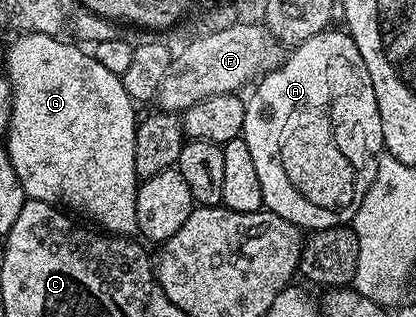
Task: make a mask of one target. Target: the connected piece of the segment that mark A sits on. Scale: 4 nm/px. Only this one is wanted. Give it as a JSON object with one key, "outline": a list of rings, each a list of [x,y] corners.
{"outline":[[[344,29],[324,30],[321,34],[311,36],[310,39],[294,45],[291,52],[293,55],[290,58],[288,55],[281,65],[268,71],[252,87],[252,90],[254,89],[253,95],[248,95],[245,103],[241,137],[244,138],[247,148],[251,151],[255,173],[259,175],[259,188],[263,188],[264,209],[270,210],[272,214],[277,214],[283,220],[301,227],[302,231],[305,232],[322,230],[332,226],[343,226],[352,223],[355,212],[359,212],[359,204],[363,204],[363,196],[367,196],[367,188],[371,188],[371,180],[375,180],[375,168],[379,156],[385,150],[385,133],[379,116],[379,104],[375,100],[375,88],[371,84],[371,76],[367,73],[367,64],[363,64],[363,56],[359,56],[359,48],[355,48],[353,37]]]}

